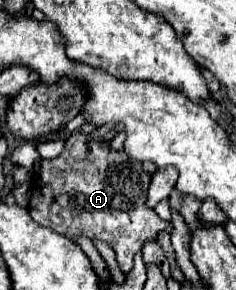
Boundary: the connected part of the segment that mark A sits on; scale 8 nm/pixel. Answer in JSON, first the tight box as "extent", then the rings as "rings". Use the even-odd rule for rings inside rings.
{"extent":[29,134,173,274],"rings":[[[71,134],[71,138],[65,144],[65,152],[53,160],[41,162],[41,172],[33,180],[33,194],[29,202],[29,214],[33,220],[41,226],[47,226],[71,240],[77,240],[81,236],[91,240],[103,240],[107,242],[117,256],[117,264],[123,274],[127,274],[133,268],[133,258],[137,252],[141,252],[145,242],[157,240],[157,234],[167,230],[171,232],[173,226],[165,220],[161,220],[155,210],[145,206],[147,198],[147,186],[149,176],[143,172],[141,162],[131,160],[125,152],[111,152],[109,146],[99,146],[99,142],[91,142],[91,148],[87,150],[87,136],[85,134]]]}

